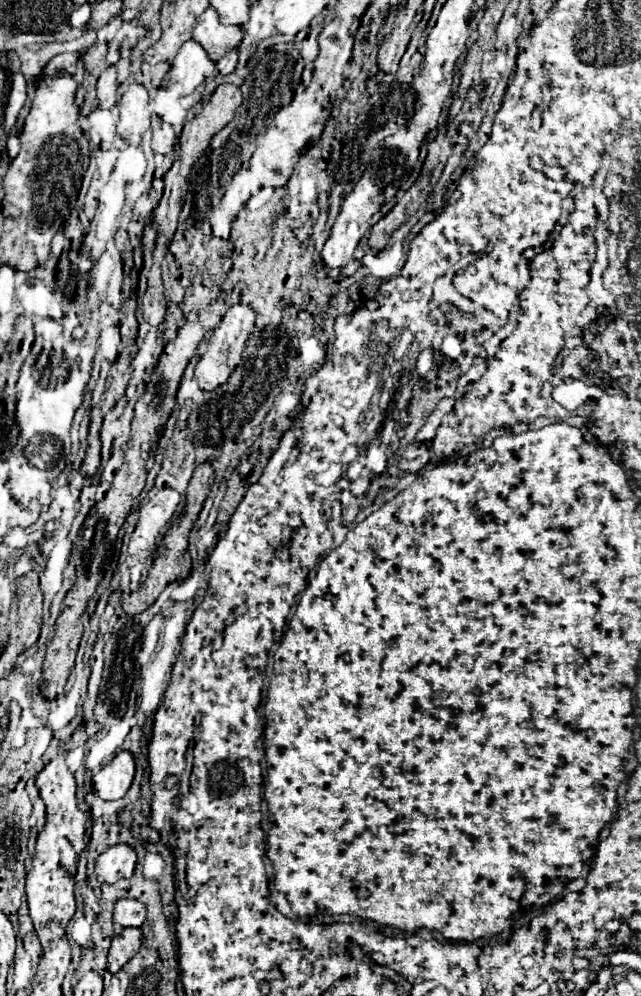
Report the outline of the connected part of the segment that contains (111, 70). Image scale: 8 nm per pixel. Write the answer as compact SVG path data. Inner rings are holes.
M109 66L97 82L97 98L101 108L113 108L117 104L117 70L115 66Z

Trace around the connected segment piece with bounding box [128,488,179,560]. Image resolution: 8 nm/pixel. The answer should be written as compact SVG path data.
M163 488L141 506L139 522L128 546L129 555L135 555L141 560L152 556L157 548L156 538L175 514L177 504L179 492L175 492L175 488Z

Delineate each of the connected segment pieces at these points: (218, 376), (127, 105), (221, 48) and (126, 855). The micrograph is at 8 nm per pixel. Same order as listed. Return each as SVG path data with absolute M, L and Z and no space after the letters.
M235 304L229 308L229 312L223 316L217 330L213 330L213 334L209 338L207 352L197 362L195 378L197 378L201 390L215 390L219 384L223 384L231 376L235 366L241 362L241 354L243 354L243 348L245 348L249 334L253 332L253 326L255 326L255 312L251 306Z
M131 84L119 100L119 124L117 132L127 142L137 146L143 132L149 128L149 94L143 84Z
M209 6L199 16L199 20L195 24L193 38L199 40L199 44L203 44L209 58L217 62L219 58L225 56L225 52L239 46L239 42L243 38L243 28L241 26L225 26L225 24L221 24L215 8Z
M115 844L99 854L95 872L97 878L105 884L115 884L121 878L131 878L135 870L137 854L129 844Z

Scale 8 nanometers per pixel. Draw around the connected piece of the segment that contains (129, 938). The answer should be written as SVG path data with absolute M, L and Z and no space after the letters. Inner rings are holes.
M125 928L121 934L117 934L111 940L111 950L109 950L109 972L115 974L119 972L141 948L141 930L139 928Z

